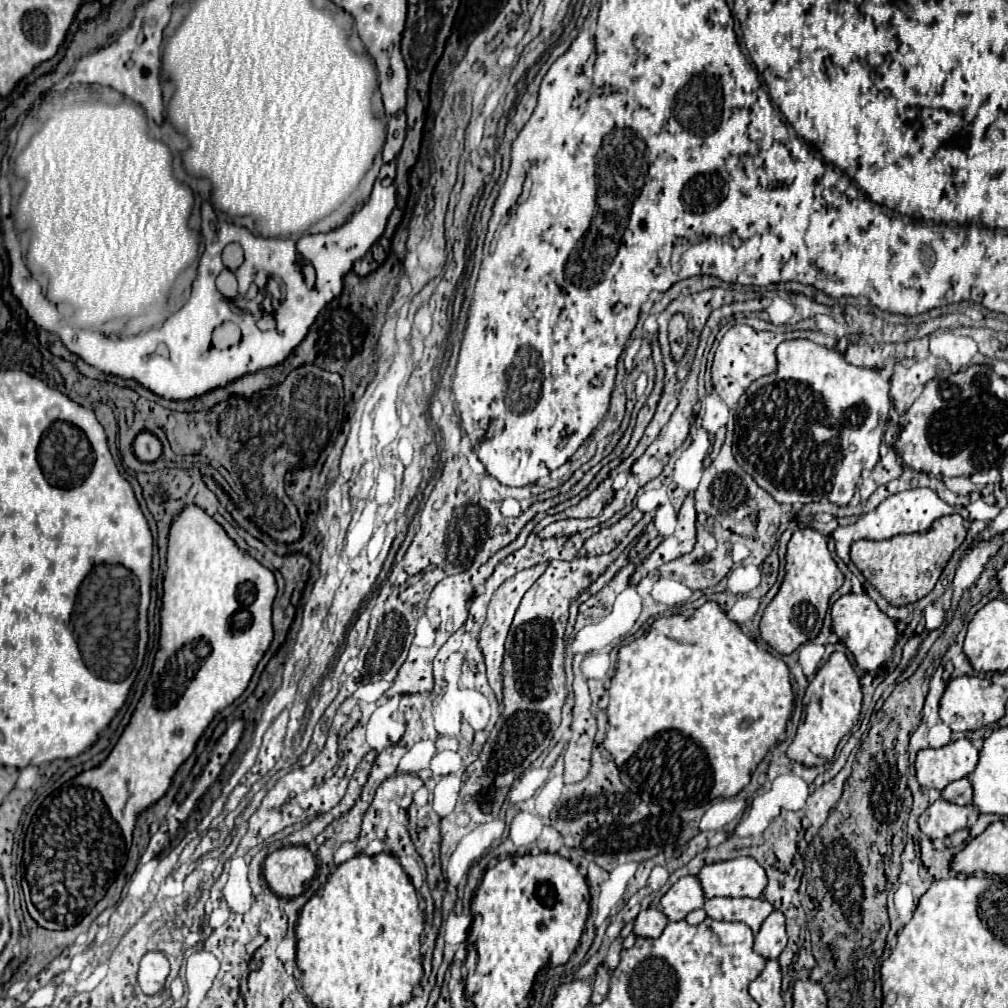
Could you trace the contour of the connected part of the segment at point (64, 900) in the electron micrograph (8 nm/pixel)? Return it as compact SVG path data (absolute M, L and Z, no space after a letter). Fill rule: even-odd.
M187 505L171 523L163 587L159 651L131 723L99 767L63 783L61 789L45 799L27 829L21 865L23 891L31 917L45 929L77 925L81 915L85 915L85 903L89 913L103 897L103 889L109 889L115 875L125 865L135 817L167 793L173 775L193 753L213 717L247 689L257 663L273 641L271 607L277 595L275 575L241 551L225 529L197 505Z

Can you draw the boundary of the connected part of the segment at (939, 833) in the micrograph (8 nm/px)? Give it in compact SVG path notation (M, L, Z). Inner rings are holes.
M937 799L933 805L929 805L921 817L919 817L919 829L931 839L945 839L953 835L959 829L967 827L967 817L973 811L973 805L955 805L945 803L943 799Z

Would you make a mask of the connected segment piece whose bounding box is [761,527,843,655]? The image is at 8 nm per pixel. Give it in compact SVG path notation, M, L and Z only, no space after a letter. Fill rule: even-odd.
M799 529L787 545L785 579L779 593L761 617L761 637L775 651L789 655L807 641L813 641L823 627L831 595L843 585L843 573L827 549L827 537L815 529Z

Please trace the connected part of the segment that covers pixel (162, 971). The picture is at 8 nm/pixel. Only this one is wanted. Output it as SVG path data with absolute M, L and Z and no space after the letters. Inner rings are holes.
M147 953L139 965L139 987L145 995L155 995L163 989L169 975L169 961L163 953Z

